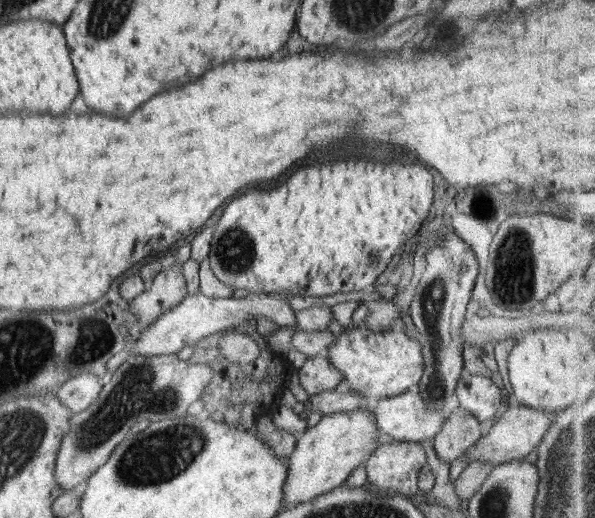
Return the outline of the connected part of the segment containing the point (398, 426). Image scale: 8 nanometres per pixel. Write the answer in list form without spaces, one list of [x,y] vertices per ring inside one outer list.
[[[404,392],[397,396],[381,398],[371,402],[374,419],[381,434],[385,434],[389,439],[397,441],[420,442],[427,438],[434,438],[441,432],[445,422],[445,414],[441,409],[433,410],[429,408],[423,397],[415,392]]]

